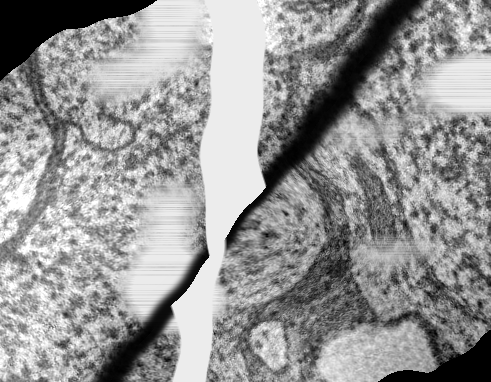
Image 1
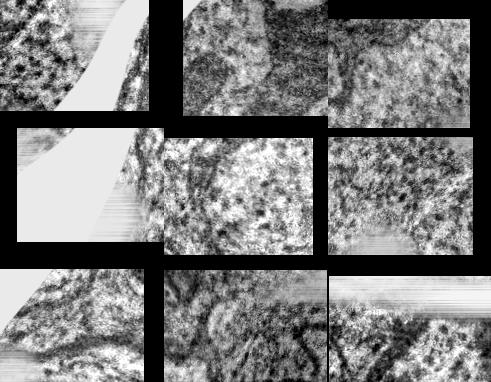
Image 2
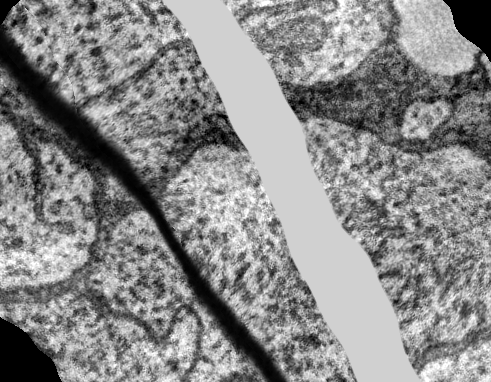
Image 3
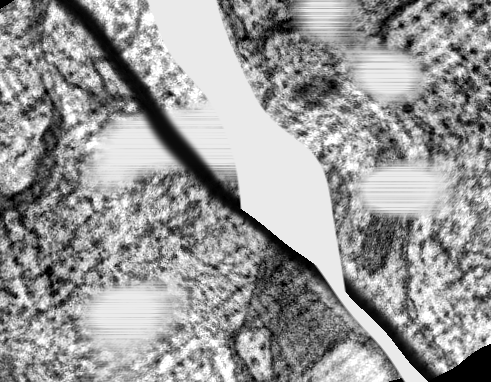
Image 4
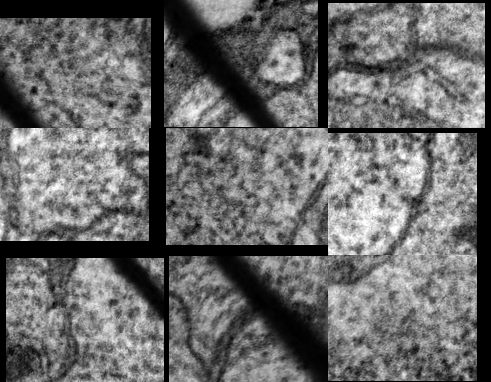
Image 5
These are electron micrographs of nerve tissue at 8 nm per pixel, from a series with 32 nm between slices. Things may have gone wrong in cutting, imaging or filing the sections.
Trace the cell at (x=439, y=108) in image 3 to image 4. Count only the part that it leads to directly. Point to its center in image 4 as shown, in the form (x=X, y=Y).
(x=252, y=347)

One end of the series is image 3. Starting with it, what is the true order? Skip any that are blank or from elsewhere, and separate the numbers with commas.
3, 1, 2, 5, 4

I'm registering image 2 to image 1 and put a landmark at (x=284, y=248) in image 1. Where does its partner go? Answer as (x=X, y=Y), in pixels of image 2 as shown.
(x=291, y=160)

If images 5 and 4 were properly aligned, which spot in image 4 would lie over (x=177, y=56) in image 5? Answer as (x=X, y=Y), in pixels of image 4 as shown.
(x=391, y=241)

